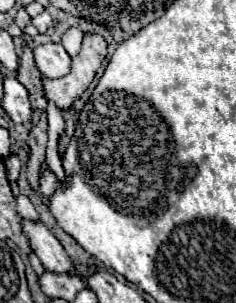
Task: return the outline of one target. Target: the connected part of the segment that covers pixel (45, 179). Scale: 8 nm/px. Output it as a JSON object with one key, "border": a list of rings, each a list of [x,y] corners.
{"border":[[[44,172],[44,176],[40,178],[40,192],[42,192],[42,196],[44,196],[44,202],[48,204],[48,198],[50,198],[50,194],[52,194],[52,190],[56,190],[60,186],[60,180],[56,178],[56,174],[54,172]]]}

